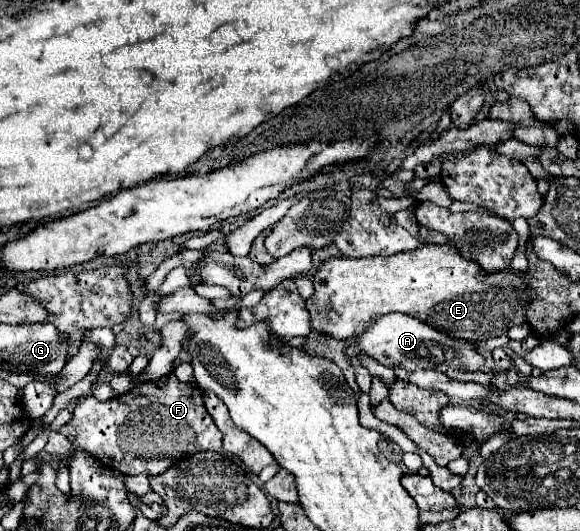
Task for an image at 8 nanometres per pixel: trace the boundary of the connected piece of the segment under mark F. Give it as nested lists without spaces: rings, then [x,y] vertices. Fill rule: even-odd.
[[[174,373],[164,375],[158,381],[140,383],[132,387],[128,393],[118,395],[104,403],[96,401],[96,397],[80,397],[76,401],[74,415],[68,421],[68,427],[78,451],[88,451],[102,465],[122,475],[138,475],[138,473],[160,475],[164,473],[164,469],[168,469],[170,465],[176,465],[176,461],[182,461],[186,455],[192,455],[204,449],[218,451],[222,447],[222,433],[204,407],[202,391],[190,383],[178,381]]]

